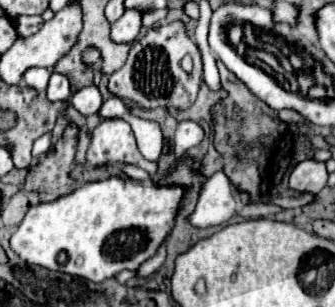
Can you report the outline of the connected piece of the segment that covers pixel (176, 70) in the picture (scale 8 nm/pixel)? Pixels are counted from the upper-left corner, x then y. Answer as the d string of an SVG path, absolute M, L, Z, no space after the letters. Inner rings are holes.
M167 23L167 25L149 29L145 35L141 35L137 39L133 49L129 51L127 63L119 71L109 75L111 95L131 99L145 109L175 107L179 111L185 111L195 103L201 83L203 83L201 55L199 55L197 45L189 39L189 35L181 23ZM187 53L191 53L191 57L195 61L191 73L185 73L181 69L181 59Z

